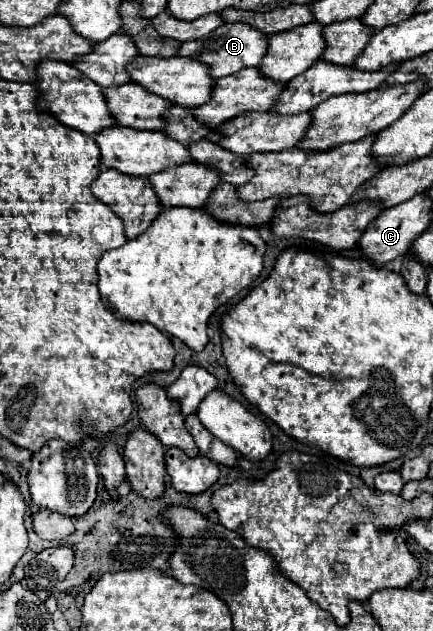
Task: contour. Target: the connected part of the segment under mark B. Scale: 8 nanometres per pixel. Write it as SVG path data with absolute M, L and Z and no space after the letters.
M223 23L211 35L183 43L179 49L179 55L193 57L197 61L207 63L215 79L233 75L235 71L241 71L245 67L259 67L259 63L263 61L263 55L267 55L269 35L259 35L259 31L253 31L253 29L255 27L247 27L247 23Z

